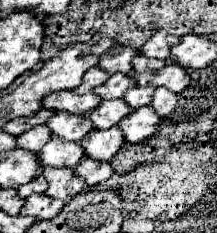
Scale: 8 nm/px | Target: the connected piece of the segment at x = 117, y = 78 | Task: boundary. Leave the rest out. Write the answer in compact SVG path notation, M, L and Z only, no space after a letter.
M113 74L105 84L101 84L101 86L97 86L93 92L97 94L97 96L101 96L101 98L123 98L125 96L125 92L129 90L129 88L135 88L137 86L137 80L131 80L131 76L127 76L127 74Z

